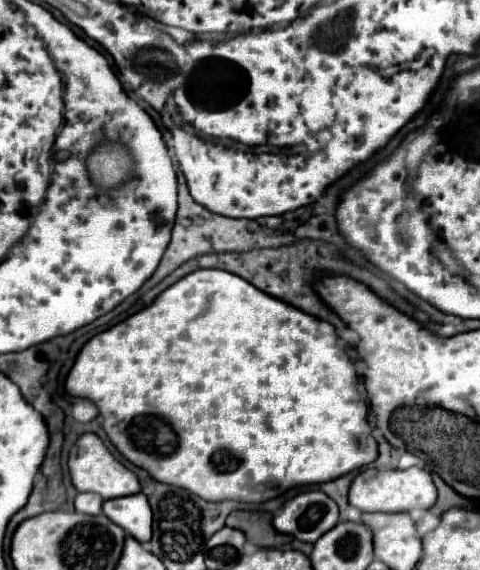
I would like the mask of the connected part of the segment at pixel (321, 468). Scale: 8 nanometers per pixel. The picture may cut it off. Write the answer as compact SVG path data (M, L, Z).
M200 269L190 273L188 277L182 277L178 283L160 293L160 299L156 297L156 301L150 307L92 337L76 355L76 361L66 377L64 389L68 395L90 399L98 407L108 429L108 439L118 449L118 453L124 455L136 467L144 469L154 481L182 487L194 495L200 495L202 499L236 499L242 503L262 503L298 485L334 481L350 471L356 471L372 463L378 457L378 447L372 437L372 429L366 423L368 405L360 401L354 381L356 369L350 363L346 351L336 345L336 333L330 323L320 321L304 311L298 311L288 303L280 303L280 299L264 295L264 291L252 287L252 283L240 279L238 275L232 275L230 271Z

